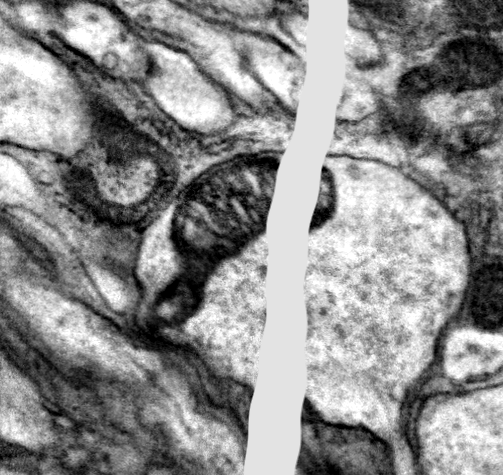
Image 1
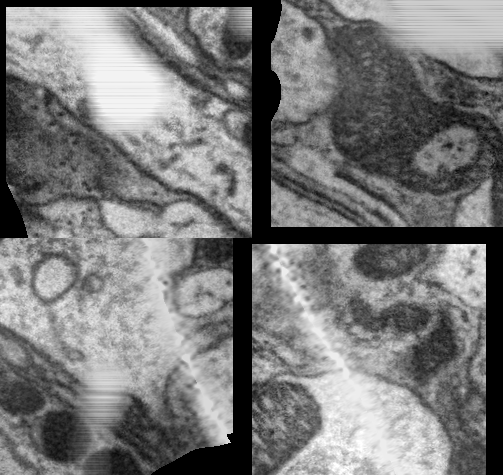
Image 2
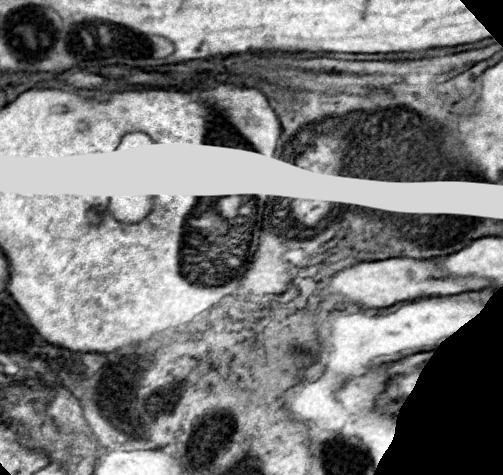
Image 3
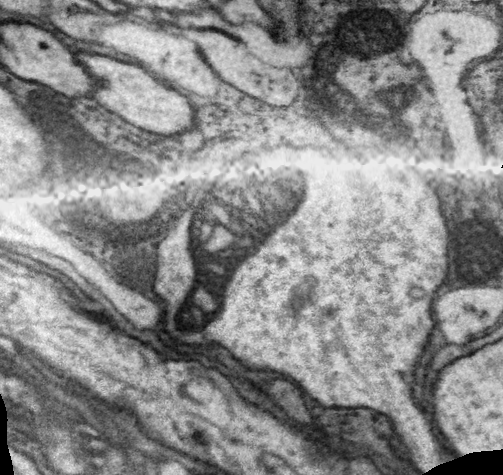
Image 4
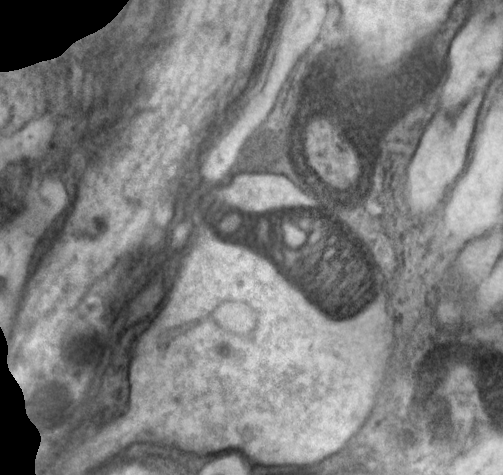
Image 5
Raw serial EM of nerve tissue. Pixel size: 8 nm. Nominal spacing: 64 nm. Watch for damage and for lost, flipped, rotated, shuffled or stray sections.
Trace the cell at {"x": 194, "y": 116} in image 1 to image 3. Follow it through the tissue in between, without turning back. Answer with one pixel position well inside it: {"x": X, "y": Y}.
{"x": 383, "y": 283}

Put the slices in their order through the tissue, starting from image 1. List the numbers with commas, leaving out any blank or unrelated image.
1, 4, 5, 2, 3

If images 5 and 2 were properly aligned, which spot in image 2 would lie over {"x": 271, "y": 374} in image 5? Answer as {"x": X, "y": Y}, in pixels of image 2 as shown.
{"x": 114, "y": 250}

